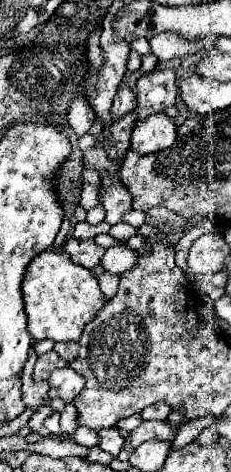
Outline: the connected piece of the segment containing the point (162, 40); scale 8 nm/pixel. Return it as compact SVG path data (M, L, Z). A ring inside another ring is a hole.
M154 35L154 39L150 39L150 47L152 53L160 59L160 61L170 61L174 57L184 57L184 55L192 55L198 53L200 49L212 45L210 39L206 39L204 43L188 43L186 39L178 39L178 35Z

